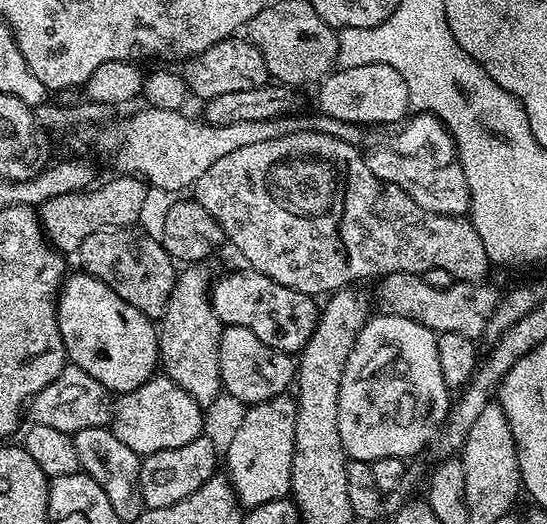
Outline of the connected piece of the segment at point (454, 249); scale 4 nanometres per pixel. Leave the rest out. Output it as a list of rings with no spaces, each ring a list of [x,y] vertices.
[[[271,141],[263,142],[263,146],[245,146],[244,149],[234,150],[233,153],[227,154],[225,157],[218,159],[213,166],[209,166],[209,170],[205,170],[193,185],[193,199],[195,199],[201,206],[205,206],[205,210],[209,210],[209,214],[213,214],[213,218],[217,218],[217,222],[222,226],[224,237],[229,241],[229,244],[232,244],[232,246],[235,247],[249,263],[251,263],[248,265],[250,265],[254,271],[265,274],[269,278],[273,278],[273,282],[277,282],[281,286],[289,286],[301,294],[309,294],[316,298],[323,298],[332,292],[339,291],[341,288],[348,287],[349,278],[358,278],[360,282],[366,282],[366,280],[373,279],[374,276],[383,276],[381,278],[394,278],[394,276],[399,272],[416,272],[422,274],[436,268],[437,270],[449,270],[449,274],[453,274],[456,281],[476,282],[482,281],[484,277],[487,276],[485,275],[487,271],[492,271],[493,265],[489,258],[489,254],[485,254],[485,242],[481,242],[481,234],[477,234],[477,230],[472,226],[470,219],[461,216],[446,216],[440,212],[430,212],[429,210],[425,210],[421,206],[417,206],[417,202],[413,202],[413,198],[409,198],[409,194],[405,194],[404,192],[399,196],[399,224],[363,224],[363,220],[359,220],[359,224],[355,224],[355,216],[359,216],[359,200],[363,200],[363,192],[367,192],[367,184],[375,184],[375,176],[368,168],[366,168],[366,166],[363,165],[363,163],[359,162],[353,165],[350,159],[345,161],[345,166],[343,166],[343,170],[341,170],[339,174],[341,174],[341,178],[343,178],[343,180],[353,188],[353,190],[349,190],[347,210],[343,212],[343,220],[345,223],[341,226],[341,230],[343,230],[343,233],[345,234],[343,252],[349,252],[349,264],[351,264],[351,266],[346,266],[346,264],[341,260],[333,260],[333,257],[326,252],[327,247],[330,245],[329,243],[322,242],[320,245],[314,244],[314,230],[311,227],[311,222],[305,222],[305,219],[293,215],[287,216],[279,206],[269,206],[269,202],[265,200],[267,196],[265,196],[265,190],[261,190],[261,176],[267,172],[269,162],[276,160],[280,151],[280,147],[274,145],[274,142]]]

